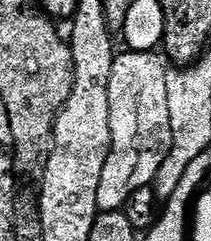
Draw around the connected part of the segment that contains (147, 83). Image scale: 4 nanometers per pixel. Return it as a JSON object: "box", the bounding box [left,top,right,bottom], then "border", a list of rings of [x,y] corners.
{"box":[98,50,172,211],"border":[[[147,50],[117,53],[114,68],[110,68],[112,147],[106,168],[102,168],[102,184],[98,184],[101,211],[124,210],[134,192],[156,181],[158,168],[162,168],[162,160],[166,160],[168,149],[172,147],[170,104],[166,100],[167,75],[165,59],[159,53]]]}

